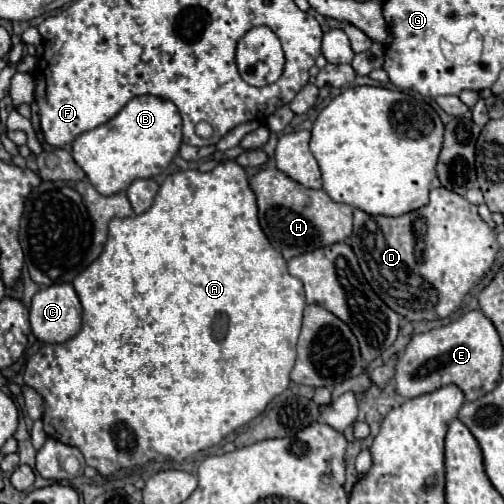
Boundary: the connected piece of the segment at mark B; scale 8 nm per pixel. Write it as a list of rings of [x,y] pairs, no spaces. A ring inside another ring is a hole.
[[[132,98],[112,120],[80,134],[72,142],[72,158],[86,172],[88,180],[104,196],[126,192],[138,178],[158,176],[176,156],[182,142],[182,120],[178,108],[164,98]]]

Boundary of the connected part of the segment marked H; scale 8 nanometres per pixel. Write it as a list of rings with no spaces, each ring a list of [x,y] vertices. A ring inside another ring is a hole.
[[[278,168],[260,170],[250,186],[258,198],[258,218],[270,244],[286,258],[294,258],[316,248],[344,242],[352,234],[352,206],[334,202],[324,190],[306,188],[288,178]]]

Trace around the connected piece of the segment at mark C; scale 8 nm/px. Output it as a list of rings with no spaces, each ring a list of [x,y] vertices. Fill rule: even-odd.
[[[52,284],[38,290],[30,306],[30,326],[38,340],[58,344],[78,334],[82,306],[72,284]]]

